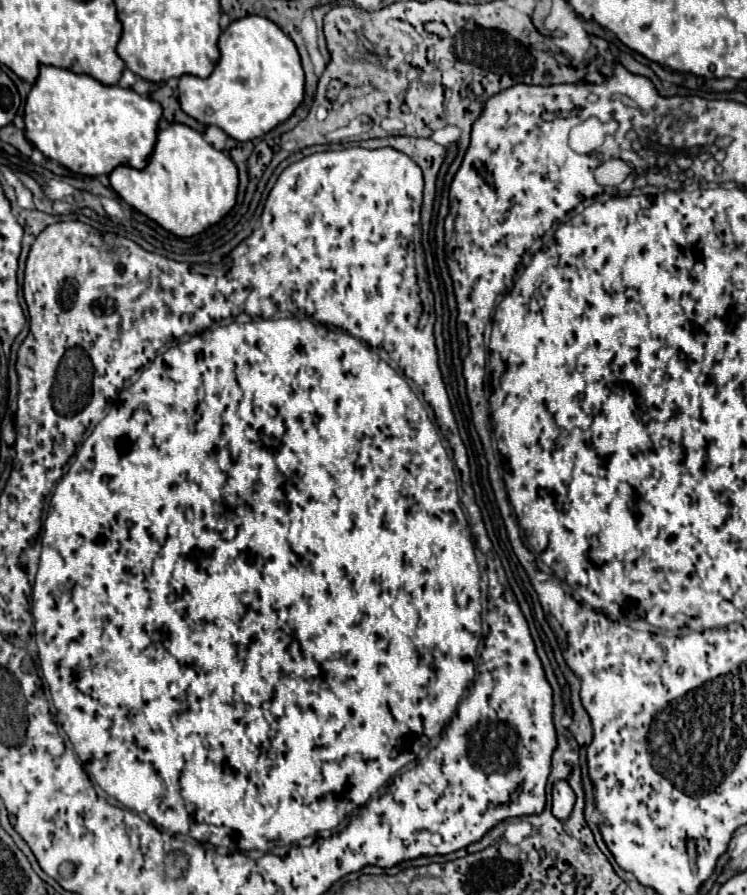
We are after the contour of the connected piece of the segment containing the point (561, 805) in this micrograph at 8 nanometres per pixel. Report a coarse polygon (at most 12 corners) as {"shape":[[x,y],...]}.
{"shape":[[566,780],[552,784],[552,814],[570,816],[576,796]]}

